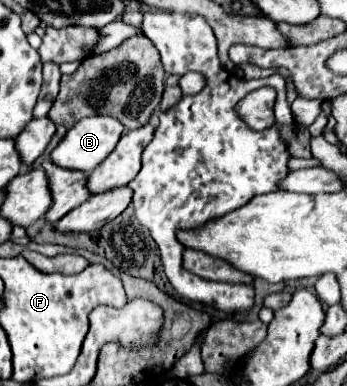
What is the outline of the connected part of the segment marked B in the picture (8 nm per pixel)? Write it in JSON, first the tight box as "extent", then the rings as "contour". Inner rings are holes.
{"extent":[51,115,125,175],"contour":[[[95,115],[95,117],[81,119],[73,129],[67,131],[67,135],[61,139],[61,143],[53,149],[51,159],[53,159],[53,163],[57,163],[65,169],[77,169],[77,171],[83,171],[89,175],[115,149],[123,129],[125,127],[115,117],[107,117],[107,115]]]}

